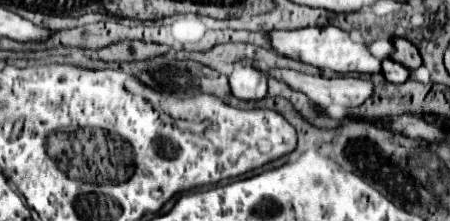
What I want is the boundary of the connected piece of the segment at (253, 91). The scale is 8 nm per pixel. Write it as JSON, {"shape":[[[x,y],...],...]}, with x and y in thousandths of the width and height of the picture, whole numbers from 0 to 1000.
{"shape":[[[529,271],[520,326],[511,335],[511,398],[516,425],[533,452],[578,452],[591,434],[596,362],[591,335],[564,317],[564,299],[542,271]]]}

